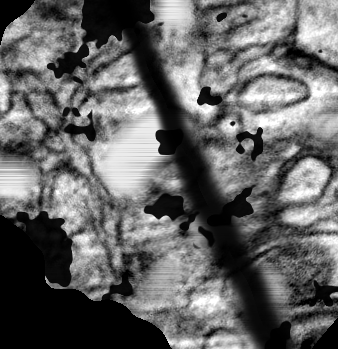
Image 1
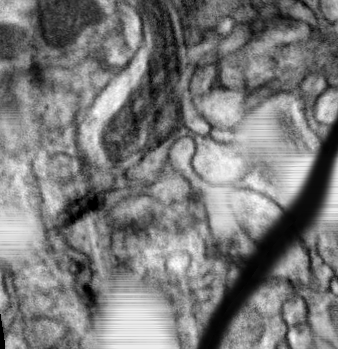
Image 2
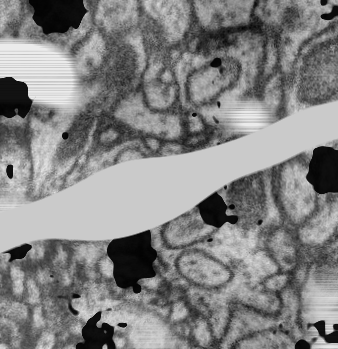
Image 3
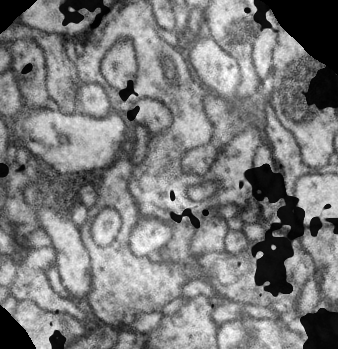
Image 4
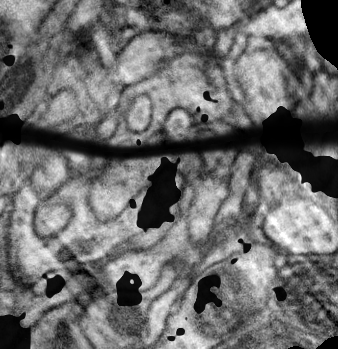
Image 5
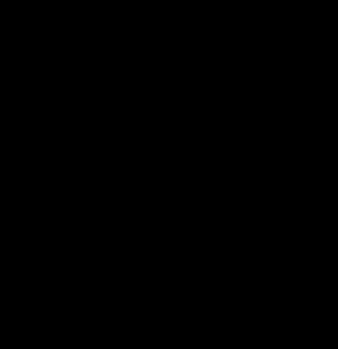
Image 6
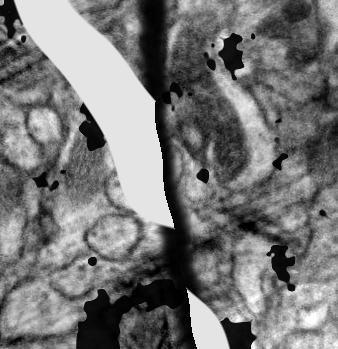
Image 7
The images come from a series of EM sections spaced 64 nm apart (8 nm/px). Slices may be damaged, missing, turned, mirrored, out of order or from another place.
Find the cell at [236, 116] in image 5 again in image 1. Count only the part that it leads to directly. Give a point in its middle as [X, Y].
[111, 223]

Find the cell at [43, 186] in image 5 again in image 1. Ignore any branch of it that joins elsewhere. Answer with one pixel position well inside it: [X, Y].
[219, 78]

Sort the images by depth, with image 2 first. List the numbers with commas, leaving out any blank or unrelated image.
2, 7, 3, 1, 4, 5

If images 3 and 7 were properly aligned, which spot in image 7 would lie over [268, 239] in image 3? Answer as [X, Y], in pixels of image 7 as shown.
[65, 181]

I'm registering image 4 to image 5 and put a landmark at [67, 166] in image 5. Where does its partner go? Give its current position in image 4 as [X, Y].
[107, 112]

